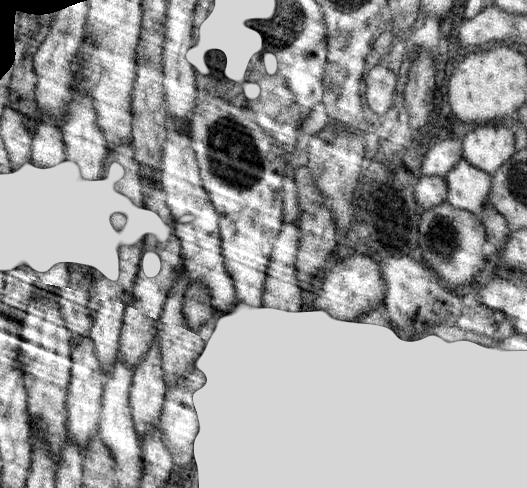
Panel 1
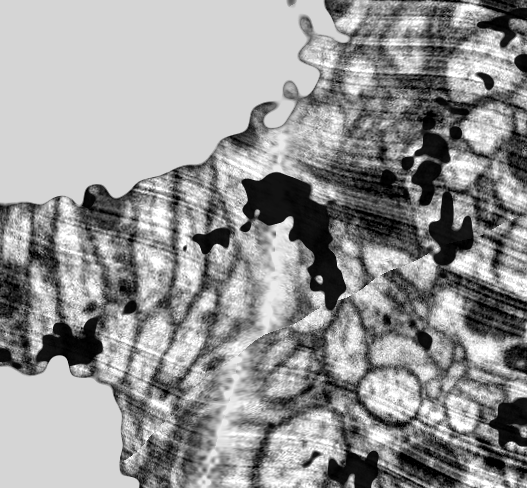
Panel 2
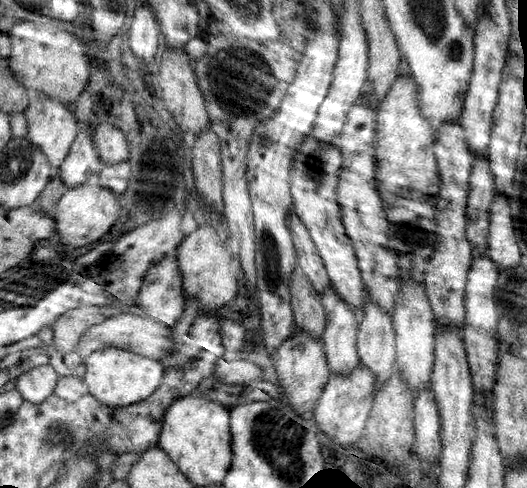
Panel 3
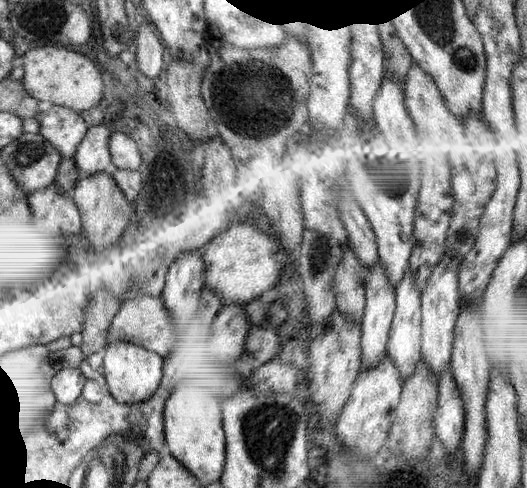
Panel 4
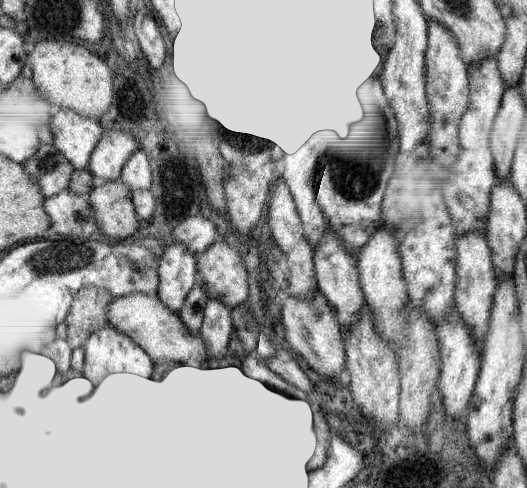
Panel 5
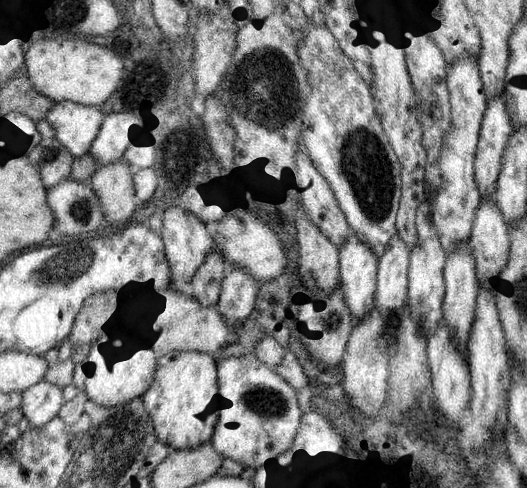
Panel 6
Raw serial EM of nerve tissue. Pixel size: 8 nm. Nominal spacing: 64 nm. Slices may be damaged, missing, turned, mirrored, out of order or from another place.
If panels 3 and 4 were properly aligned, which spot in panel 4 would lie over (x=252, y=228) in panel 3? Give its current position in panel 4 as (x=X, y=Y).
(x=301, y=227)

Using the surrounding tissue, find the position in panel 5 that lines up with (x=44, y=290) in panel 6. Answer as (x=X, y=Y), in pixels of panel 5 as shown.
(x=45, y=273)

